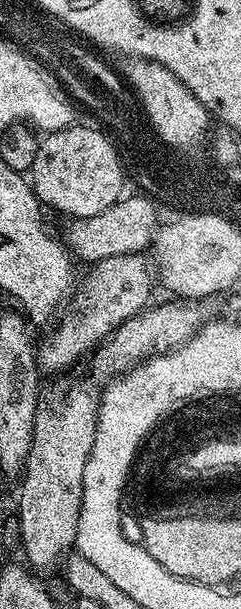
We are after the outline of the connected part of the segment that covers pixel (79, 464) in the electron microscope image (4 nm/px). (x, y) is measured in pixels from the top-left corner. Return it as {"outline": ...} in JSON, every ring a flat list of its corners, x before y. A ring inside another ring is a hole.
{"outline":[[189,299,168,300,162,305,154,304,142,313,136,313,99,348,93,350,88,365,94,382,75,382,70,389,55,394,47,403,45,401,43,411,38,412,33,446,30,447,23,480,20,482,21,545,25,548,24,560,28,568,38,574,53,573,56,569,58,572,77,544,83,503,83,475,87,471,91,447,95,447,97,416,101,406,102,390,99,387,128,373,134,365,140,365,150,357,179,348,197,334,199,320,197,309,193,306,196,304]]}

